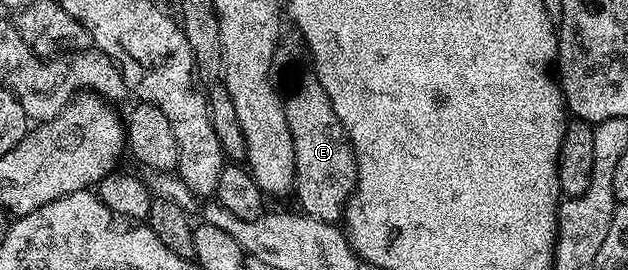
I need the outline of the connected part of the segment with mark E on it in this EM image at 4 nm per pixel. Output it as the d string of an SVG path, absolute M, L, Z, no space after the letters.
M310 78L303 82L299 88L290 92L290 97L285 97L286 117L288 130L292 134L292 150L294 151L294 186L293 195L298 195L297 207L303 213L317 220L338 222L343 219L346 202L350 199L351 192L355 191L358 182L358 159L354 157L354 148L350 139L342 129L340 118L336 118L336 110L332 110L332 98L320 86L317 78Z

